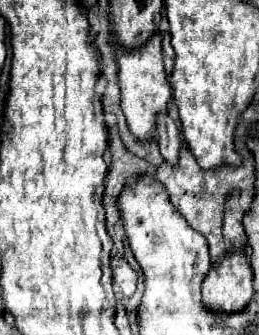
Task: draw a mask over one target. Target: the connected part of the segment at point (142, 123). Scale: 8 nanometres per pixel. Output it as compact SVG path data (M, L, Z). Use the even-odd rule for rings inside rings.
M160 34L142 48L142 52L128 52L126 56L116 56L120 72L120 92L122 92L122 112L126 116L130 134L140 142L146 144L150 140L156 140L156 118L168 112L168 102L172 98L172 88L166 78L164 66L162 66L162 44Z

